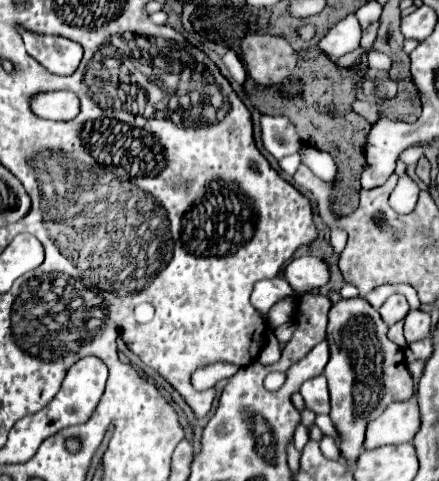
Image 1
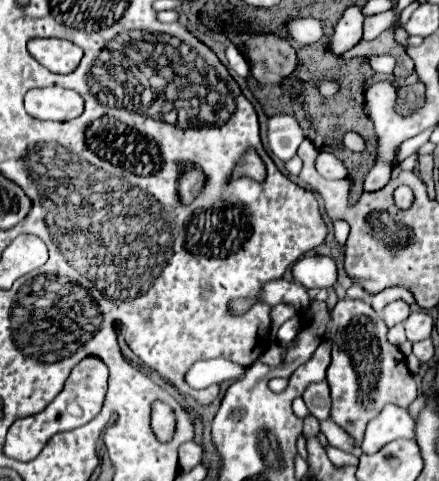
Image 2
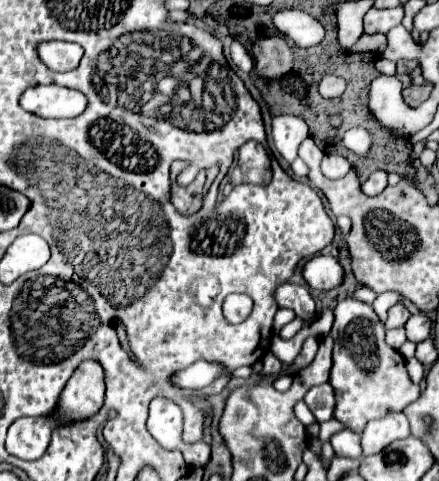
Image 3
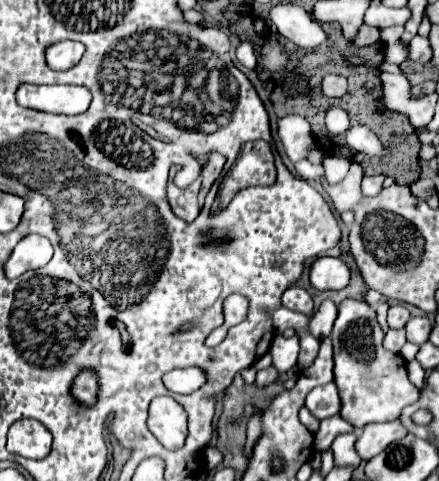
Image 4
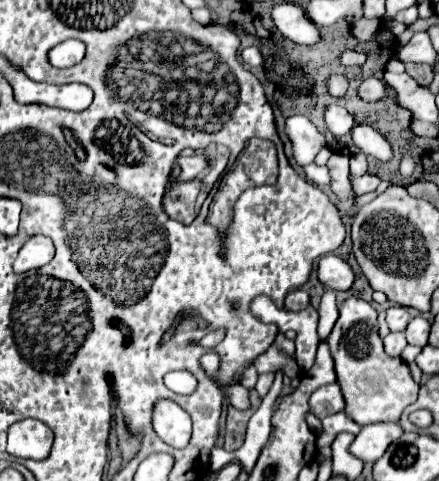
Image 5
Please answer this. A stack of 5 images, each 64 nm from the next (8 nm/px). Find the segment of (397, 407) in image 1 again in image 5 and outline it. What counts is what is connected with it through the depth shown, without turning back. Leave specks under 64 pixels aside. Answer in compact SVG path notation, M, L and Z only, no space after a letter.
M368 424L362 426L360 434L352 442L352 454L362 462L376 462L386 448L402 436L400 424Z

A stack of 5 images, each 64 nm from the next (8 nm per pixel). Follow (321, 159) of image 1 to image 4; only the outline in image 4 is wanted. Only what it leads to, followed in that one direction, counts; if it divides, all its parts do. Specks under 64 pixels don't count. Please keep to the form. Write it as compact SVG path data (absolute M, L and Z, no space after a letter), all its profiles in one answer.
M332 154L332 156L326 156L326 158L324 158L326 180L330 180L330 182L334 182L334 184L346 176L348 168L350 168L350 160L344 158L344 156L334 156L334 154Z

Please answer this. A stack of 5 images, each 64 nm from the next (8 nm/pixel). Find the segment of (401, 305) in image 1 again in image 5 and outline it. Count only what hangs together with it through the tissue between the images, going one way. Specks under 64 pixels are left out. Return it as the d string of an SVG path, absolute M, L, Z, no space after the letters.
M392 306L392 308L386 310L386 322L388 322L392 332L406 330L408 320L410 320L410 314L408 314L408 310L404 306Z

